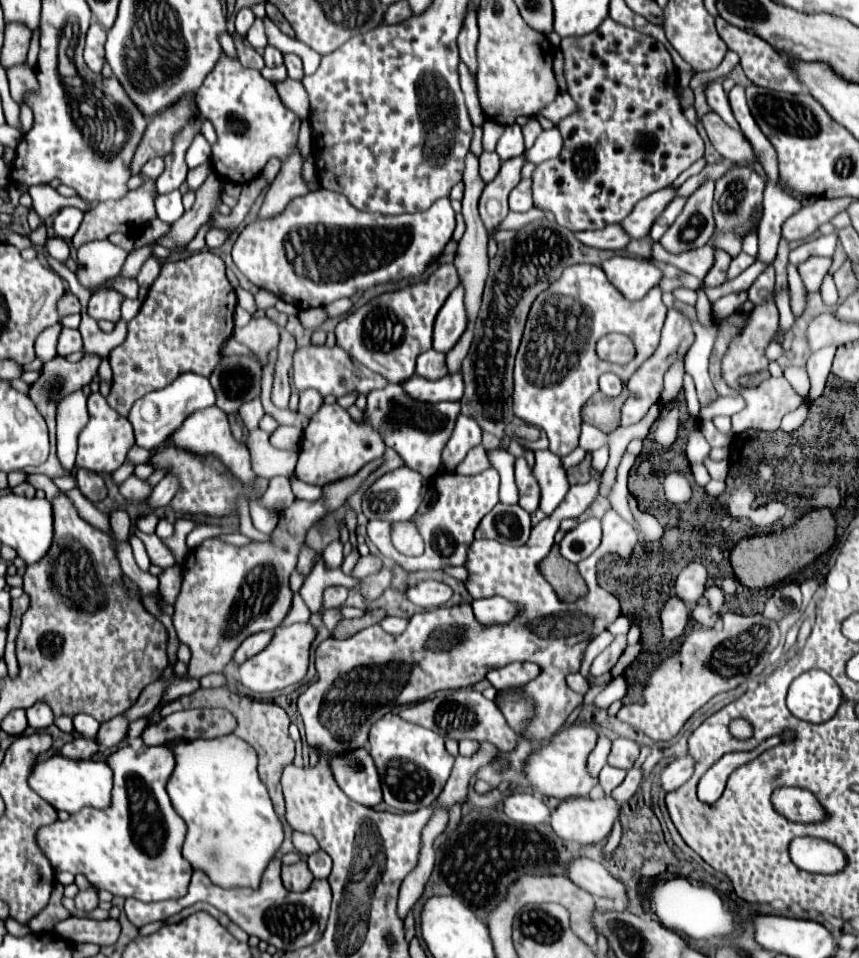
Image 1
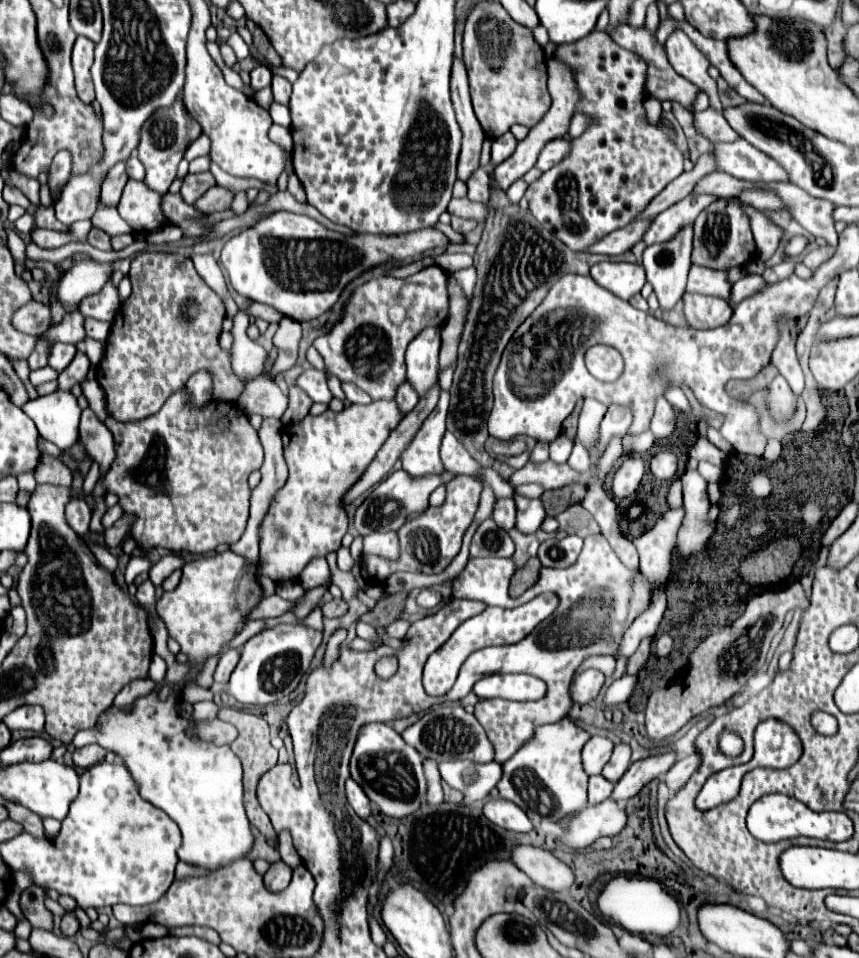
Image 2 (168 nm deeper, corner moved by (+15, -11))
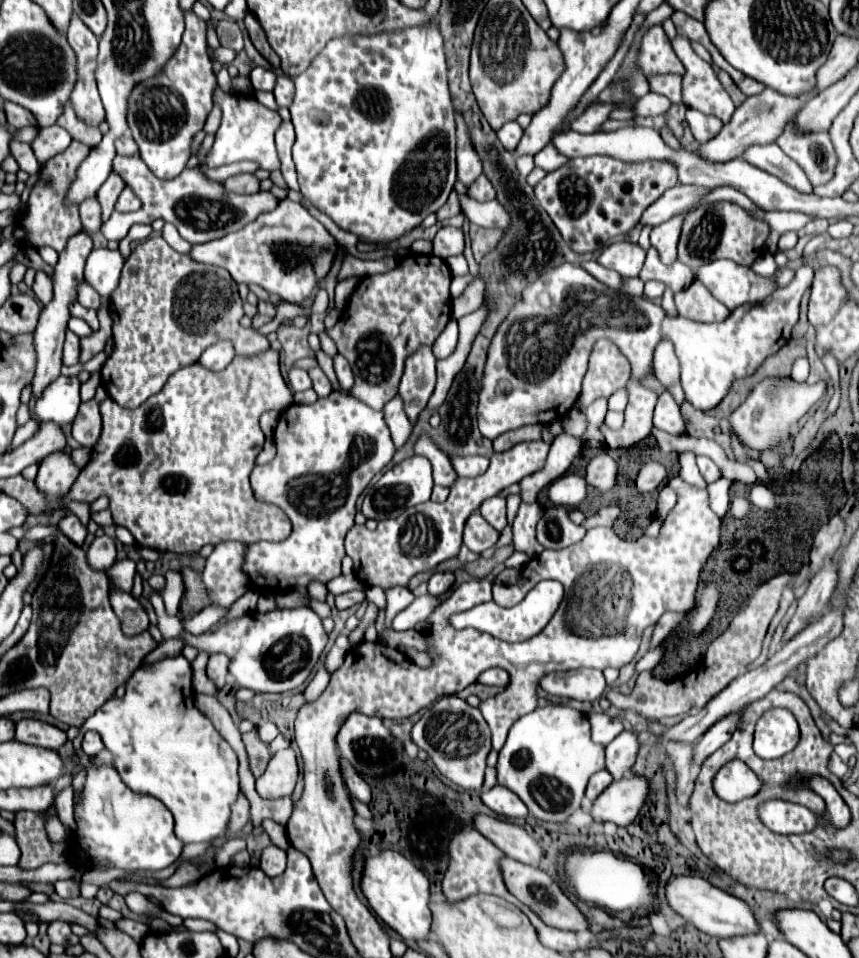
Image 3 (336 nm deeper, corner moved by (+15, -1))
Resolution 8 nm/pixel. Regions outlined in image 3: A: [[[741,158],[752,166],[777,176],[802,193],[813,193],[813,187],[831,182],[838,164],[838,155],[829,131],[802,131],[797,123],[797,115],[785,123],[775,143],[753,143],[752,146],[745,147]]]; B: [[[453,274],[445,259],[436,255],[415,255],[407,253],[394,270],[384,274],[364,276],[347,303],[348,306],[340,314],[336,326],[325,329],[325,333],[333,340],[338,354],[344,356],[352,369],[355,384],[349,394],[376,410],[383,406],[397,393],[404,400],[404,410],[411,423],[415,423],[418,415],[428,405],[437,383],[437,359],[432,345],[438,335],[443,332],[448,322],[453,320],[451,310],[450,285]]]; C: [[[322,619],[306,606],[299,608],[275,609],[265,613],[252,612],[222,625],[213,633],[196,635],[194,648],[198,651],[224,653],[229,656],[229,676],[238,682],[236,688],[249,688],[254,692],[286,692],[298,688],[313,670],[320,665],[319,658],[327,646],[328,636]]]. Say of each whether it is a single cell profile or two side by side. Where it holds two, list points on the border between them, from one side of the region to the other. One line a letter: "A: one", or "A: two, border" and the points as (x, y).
A: two, border (774, 143), (797, 164), (813, 186)
B: two, border (431, 345), (427, 343), (420, 344), (404, 359), (398, 385), (399, 392)
C: one

